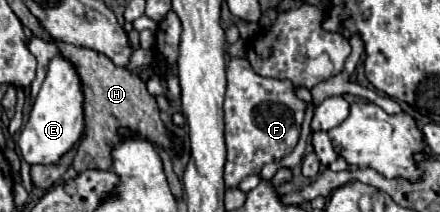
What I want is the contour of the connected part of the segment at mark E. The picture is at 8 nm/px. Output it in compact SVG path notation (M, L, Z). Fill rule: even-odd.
M57 55L49 63L45 83L33 101L29 121L21 129L21 137L19 137L21 157L29 165L55 165L79 141L81 133L83 133L81 83L75 73L75 67L67 59Z

